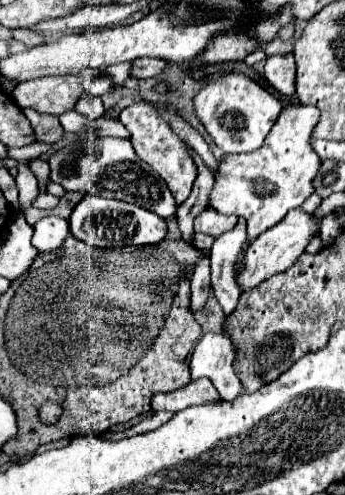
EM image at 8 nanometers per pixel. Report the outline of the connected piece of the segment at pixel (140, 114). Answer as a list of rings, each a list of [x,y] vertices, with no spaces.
[[[137,101],[137,103],[131,103],[127,105],[121,115],[119,115],[119,121],[125,125],[125,129],[131,133],[131,143],[137,151],[137,155],[147,161],[167,183],[169,191],[173,193],[175,201],[177,203],[183,203],[191,189],[193,189],[193,183],[195,183],[195,177],[197,177],[197,163],[193,161],[193,157],[189,155],[189,143],[185,143],[173,129],[171,125],[161,117],[159,111],[169,111],[173,115],[181,115],[179,109],[175,109],[173,105],[161,105],[161,103],[153,103],[153,101]]]

